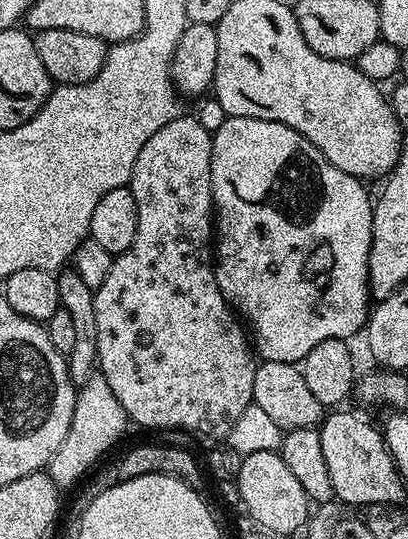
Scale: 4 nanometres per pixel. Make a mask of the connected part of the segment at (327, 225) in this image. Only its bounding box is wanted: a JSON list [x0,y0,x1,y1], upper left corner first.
[211,117,373,364]

